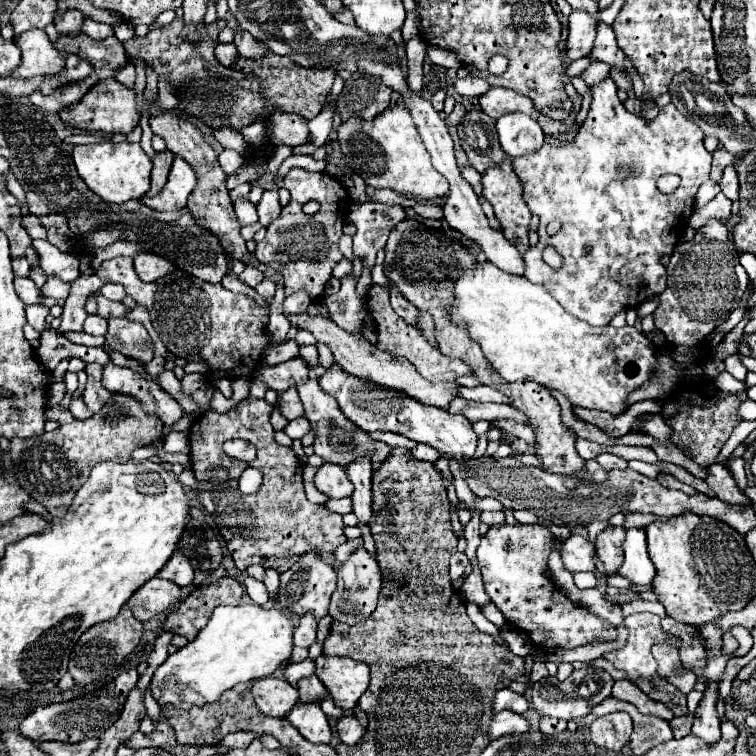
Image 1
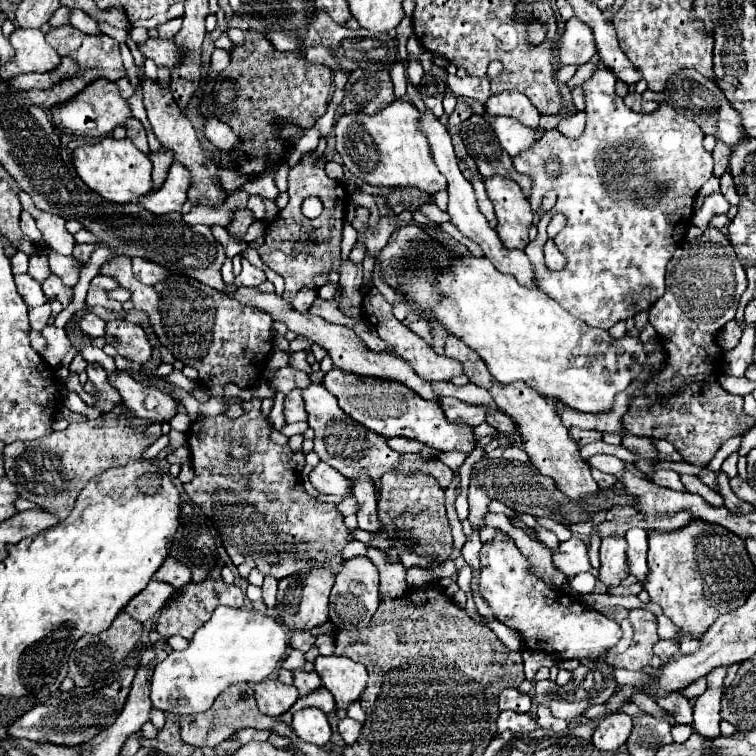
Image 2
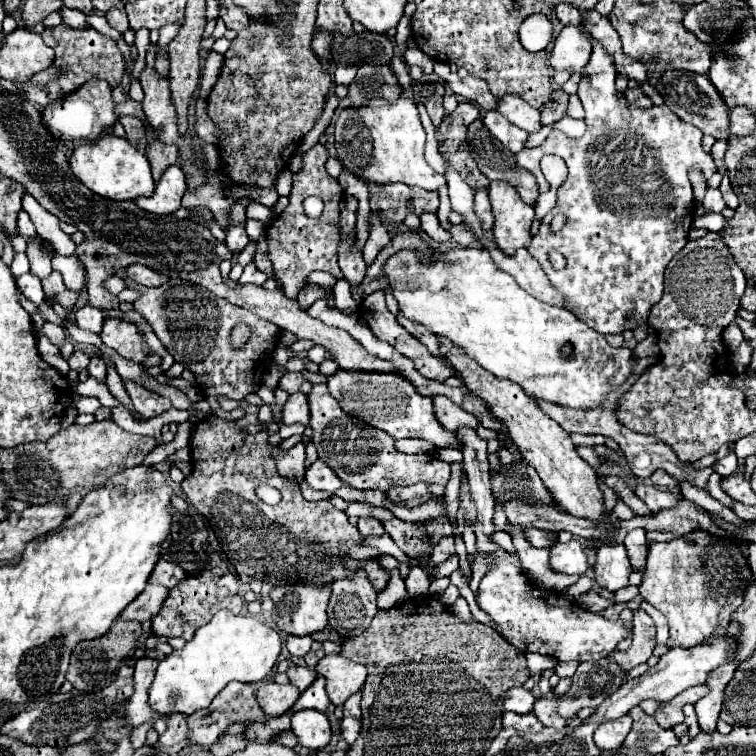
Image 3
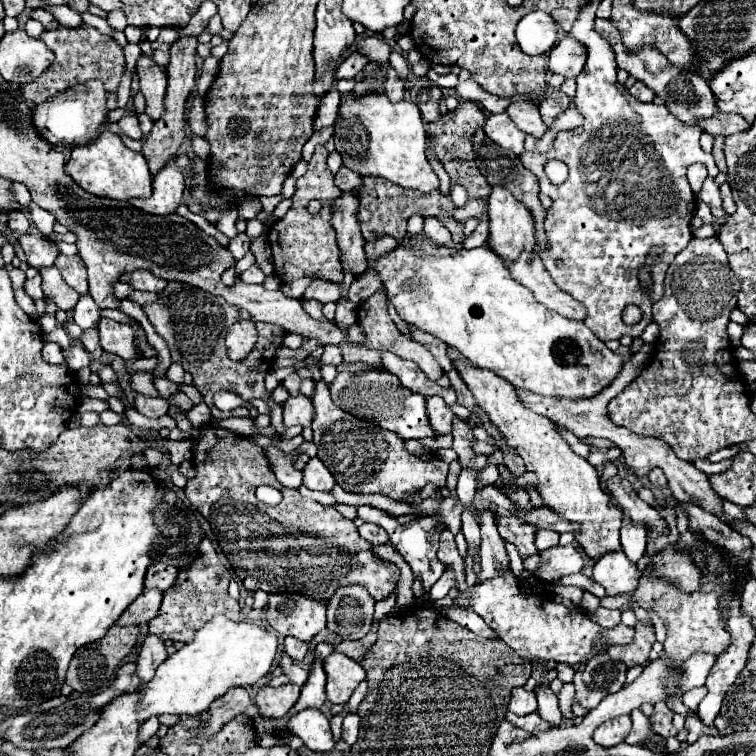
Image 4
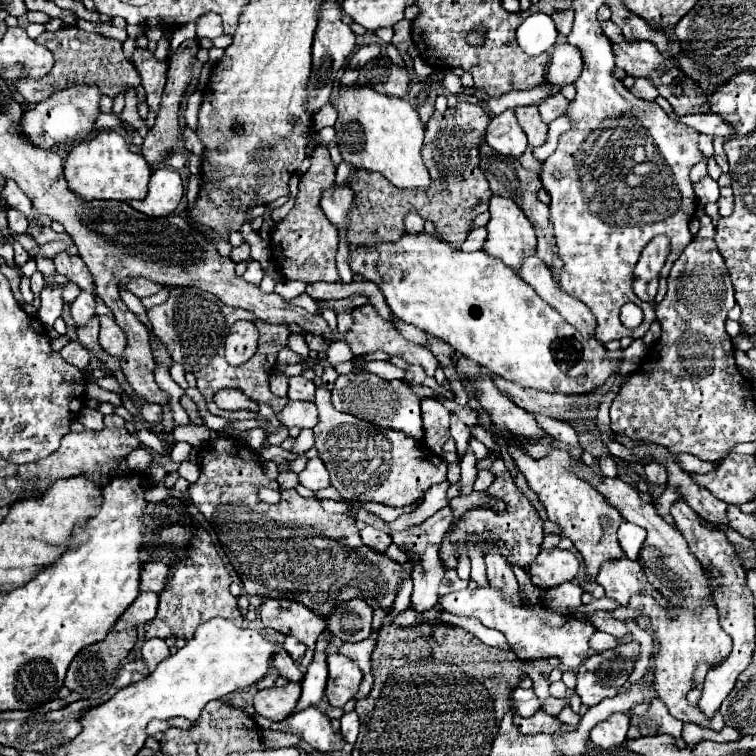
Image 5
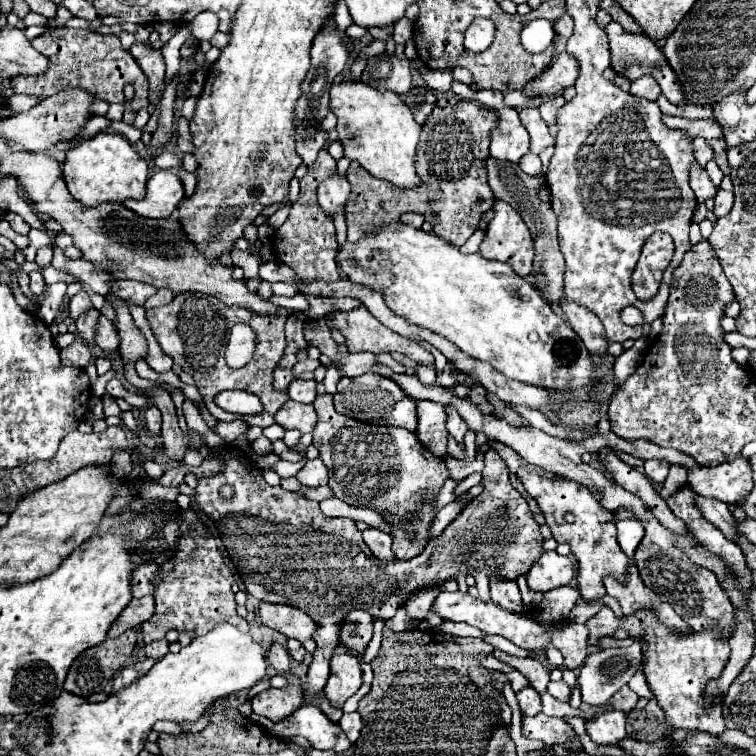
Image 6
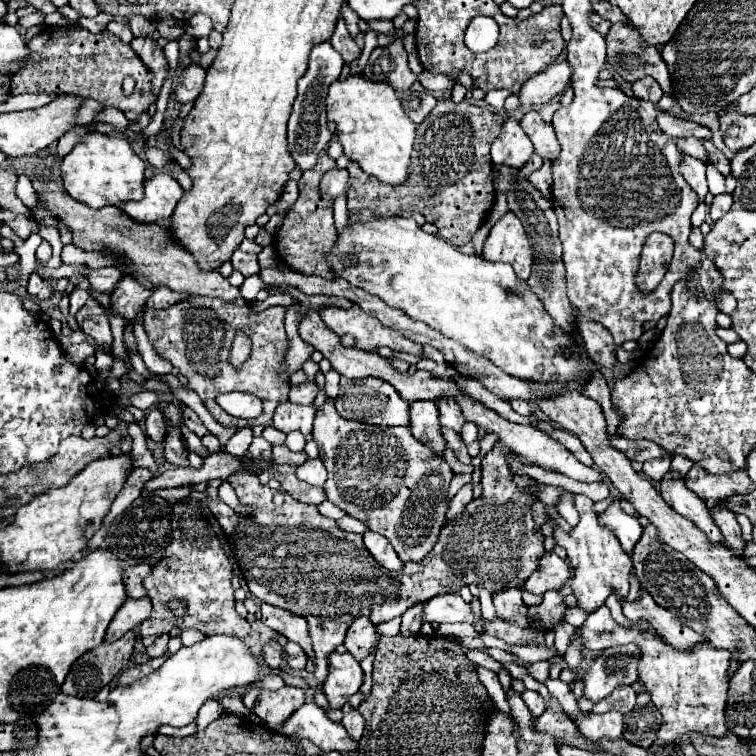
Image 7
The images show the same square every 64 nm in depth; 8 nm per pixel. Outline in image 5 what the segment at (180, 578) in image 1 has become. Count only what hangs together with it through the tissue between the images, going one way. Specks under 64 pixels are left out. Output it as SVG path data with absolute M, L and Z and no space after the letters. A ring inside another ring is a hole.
M146 562L142 566L142 584L140 592L162 592L166 578L170 574L170 568L162 562Z

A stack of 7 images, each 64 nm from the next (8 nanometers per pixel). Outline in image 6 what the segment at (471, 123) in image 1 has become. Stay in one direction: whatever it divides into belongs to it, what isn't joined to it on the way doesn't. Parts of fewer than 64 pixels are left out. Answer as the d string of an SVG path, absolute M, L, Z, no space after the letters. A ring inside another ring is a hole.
M488 158L486 168L488 168L488 184L490 184L494 196L498 200L504 200L506 204L510 204L522 216L522 220L526 222L526 226L532 234L532 240L536 244L534 246L536 248L536 258L534 258L532 272L542 270L542 274L546 276L546 284L542 284L542 290L538 288L538 284L534 284L534 288L542 294L542 298L546 298L546 302L550 306L558 306L560 300L564 298L564 258L562 258L562 252L560 252L560 246L558 246L558 234L556 234L558 220L556 220L550 204L546 204L538 198L540 180L536 176L524 174L520 170L520 166L514 164L514 162L502 162L502 160Z

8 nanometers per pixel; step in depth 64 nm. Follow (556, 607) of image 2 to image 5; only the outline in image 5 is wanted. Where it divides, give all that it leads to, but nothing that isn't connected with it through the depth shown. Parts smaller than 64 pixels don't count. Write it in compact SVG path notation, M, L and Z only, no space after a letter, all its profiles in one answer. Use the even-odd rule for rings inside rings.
M464 588L458 592L450 592L446 596L440 596L438 604L444 612L450 612L454 616L468 616L478 618L486 628L494 628L502 632L510 646L516 650L520 660L544 660L548 656L558 656L564 664L564 670L578 668L586 656L588 656L588 640L594 634L594 626L588 620L576 620L572 616L556 614L540 604L526 606L526 604L512 604L502 598L502 594L494 588Z

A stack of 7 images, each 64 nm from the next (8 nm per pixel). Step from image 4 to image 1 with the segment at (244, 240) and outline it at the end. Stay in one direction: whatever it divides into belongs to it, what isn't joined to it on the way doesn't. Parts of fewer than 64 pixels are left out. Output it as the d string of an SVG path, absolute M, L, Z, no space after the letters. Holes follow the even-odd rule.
M236 200L236 202L234 202L234 210L236 210L236 218L238 218L240 226L248 226L248 224L258 222L256 208L254 208L254 204L250 204L248 200Z

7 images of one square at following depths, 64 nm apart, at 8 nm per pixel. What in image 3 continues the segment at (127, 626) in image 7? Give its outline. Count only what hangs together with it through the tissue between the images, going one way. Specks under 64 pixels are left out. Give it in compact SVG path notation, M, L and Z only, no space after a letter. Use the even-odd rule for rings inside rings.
M148 584L142 590L142 596L138 596L138 600L134 600L134 604L126 606L120 620L136 620L136 622L152 620L160 612L160 608L166 600L166 594L168 594L168 588L158 586L158 584Z

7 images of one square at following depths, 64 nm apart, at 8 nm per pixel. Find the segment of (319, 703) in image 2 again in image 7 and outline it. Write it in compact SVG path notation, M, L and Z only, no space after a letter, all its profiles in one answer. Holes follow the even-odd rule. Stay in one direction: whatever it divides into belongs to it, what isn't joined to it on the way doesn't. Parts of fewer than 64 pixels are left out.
M502 442L494 444L494 448L482 458L484 494L468 502L466 508L442 528L436 546L422 562L404 564L404 570L400 574L380 568L378 562L370 558L362 542L362 534L342 532L336 526L336 522L330 518L324 518L316 506L302 504L294 500L292 496L288 496L284 490L274 492L268 486L260 486L258 478L252 474L234 474L232 478L228 478L228 482L234 488L238 500L254 508L256 512L254 518L238 516L230 506L226 506L218 498L218 484L222 484L222 480L210 480L206 490L208 500L204 502L204 506L212 510L212 514L216 516L216 520L228 534L232 552L238 560L238 566L242 570L242 576L246 578L250 592L266 604L284 608L308 620L310 638L316 652L314 678L322 684L324 678L328 676L326 658L330 652L334 652L338 644L344 642L346 628L350 626L350 620L354 616L366 616L372 624L380 624L380 622L388 622L392 618L402 616L414 604L428 602L430 598L438 594L448 594L448 592L458 594L462 586L476 584L478 588L486 588L490 594L494 594L494 592L502 592L502 588L520 588L530 578L530 574L538 568L538 560L544 554L544 538L542 538L540 526L536 526L530 512L532 504L536 502L534 492L530 492L530 486L518 488L512 482L514 470L510 468L510 462L506 460L508 454L514 454L514 452L510 452ZM320 532L332 532L334 538L318 538Z

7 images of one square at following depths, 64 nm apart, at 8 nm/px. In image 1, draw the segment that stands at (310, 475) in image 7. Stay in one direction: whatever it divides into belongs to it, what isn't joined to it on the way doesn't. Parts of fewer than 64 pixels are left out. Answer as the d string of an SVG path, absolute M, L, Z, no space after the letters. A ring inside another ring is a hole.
M322 464L314 476L314 484L328 498L344 498L352 492L352 484L346 472L334 464Z

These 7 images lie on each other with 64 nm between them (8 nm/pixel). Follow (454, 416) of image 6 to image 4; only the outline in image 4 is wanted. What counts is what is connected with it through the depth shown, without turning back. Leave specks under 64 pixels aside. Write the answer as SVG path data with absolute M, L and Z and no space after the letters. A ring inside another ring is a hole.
M454 418L452 436L454 436L454 446L452 446L452 450L458 454L458 462L460 462L460 464L474 462L476 472L480 472L480 470L486 466L486 456L476 456L476 454L472 452L472 448L470 448L470 444L474 442L472 426L470 426L468 422L464 422L464 420Z

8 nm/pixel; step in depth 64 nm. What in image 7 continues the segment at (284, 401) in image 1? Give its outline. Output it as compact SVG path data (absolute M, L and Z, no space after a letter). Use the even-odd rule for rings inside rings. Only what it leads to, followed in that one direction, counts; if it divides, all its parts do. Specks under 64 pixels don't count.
M284 402L276 408L272 426L284 434L294 432L294 430L298 430L302 434L310 434L312 424L314 424L314 416L316 416L314 406L300 406L300 404Z

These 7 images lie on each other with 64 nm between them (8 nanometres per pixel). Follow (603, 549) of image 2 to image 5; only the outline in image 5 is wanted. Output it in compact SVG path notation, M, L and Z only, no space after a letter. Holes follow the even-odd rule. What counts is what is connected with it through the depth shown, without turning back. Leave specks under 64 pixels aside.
M612 560L612 562L604 562L600 572L598 572L598 584L604 586L606 596L616 600L620 606L626 608L626 604L630 602L630 596L634 594L650 594L654 596L654 600L658 600L662 606L666 604L666 598L660 596L658 592L654 592L652 584L646 580L640 562L636 560Z

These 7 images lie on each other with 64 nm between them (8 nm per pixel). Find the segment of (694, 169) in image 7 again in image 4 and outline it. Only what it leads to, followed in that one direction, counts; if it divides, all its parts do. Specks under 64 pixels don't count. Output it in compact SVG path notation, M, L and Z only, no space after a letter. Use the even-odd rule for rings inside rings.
M706 178L702 184L702 190L698 192L698 200L706 202L710 208L720 208L722 206L722 198L720 198L720 190L714 182L714 178Z

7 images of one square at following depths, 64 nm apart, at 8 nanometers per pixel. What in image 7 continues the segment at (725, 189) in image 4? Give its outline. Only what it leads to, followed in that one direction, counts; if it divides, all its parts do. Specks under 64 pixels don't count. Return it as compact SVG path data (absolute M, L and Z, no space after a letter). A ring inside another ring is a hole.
M720 194L720 196L714 196L714 202L710 206L710 218L712 222L718 222L732 206L732 196L730 194Z

